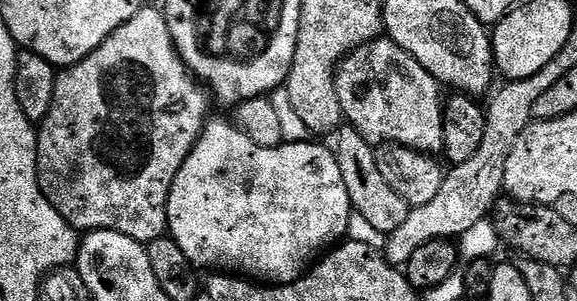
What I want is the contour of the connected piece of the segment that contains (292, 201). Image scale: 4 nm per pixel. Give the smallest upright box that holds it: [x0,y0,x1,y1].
[167,121,353,284]

